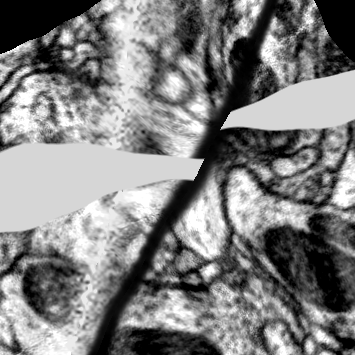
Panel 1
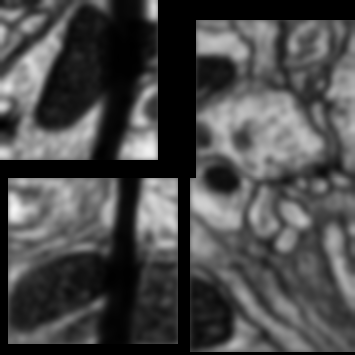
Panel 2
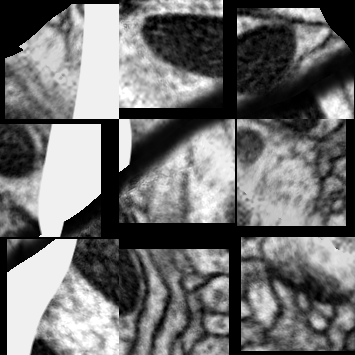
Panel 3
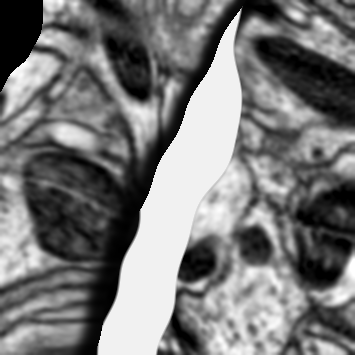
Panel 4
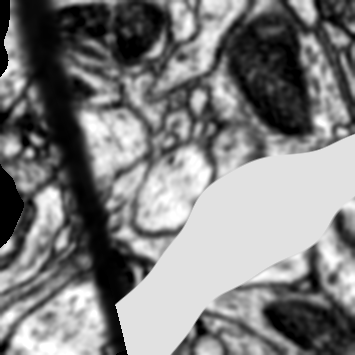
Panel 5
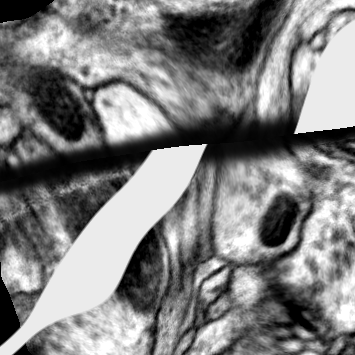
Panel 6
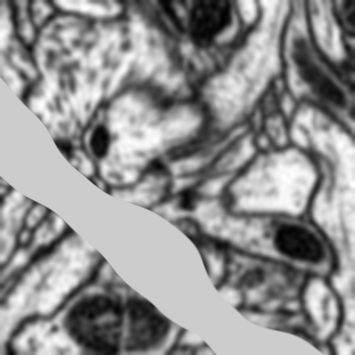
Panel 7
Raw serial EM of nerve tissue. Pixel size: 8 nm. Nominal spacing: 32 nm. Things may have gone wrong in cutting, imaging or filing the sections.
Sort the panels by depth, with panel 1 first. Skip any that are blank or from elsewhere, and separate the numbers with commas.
1, 2, 3, 4, 5, 6, 7

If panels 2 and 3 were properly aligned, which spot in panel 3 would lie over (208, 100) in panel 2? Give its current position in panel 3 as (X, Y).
(280, 129)

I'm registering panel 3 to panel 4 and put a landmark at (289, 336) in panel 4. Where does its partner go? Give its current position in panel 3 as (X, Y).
(318, 172)

